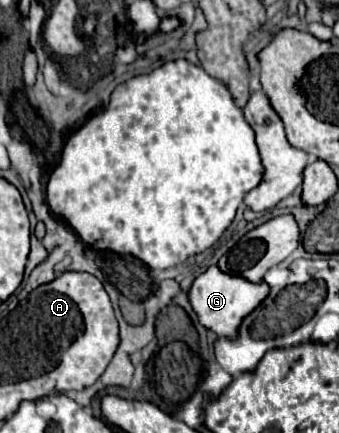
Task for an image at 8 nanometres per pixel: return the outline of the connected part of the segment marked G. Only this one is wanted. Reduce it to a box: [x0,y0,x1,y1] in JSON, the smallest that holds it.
[187,265,269,337]

